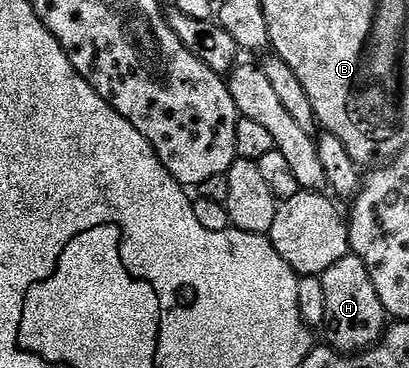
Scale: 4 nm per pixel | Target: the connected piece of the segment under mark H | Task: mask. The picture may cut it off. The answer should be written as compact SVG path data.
M350 252L338 260L338 264L330 264L330 268L319 275L319 280L322 293L326 295L324 326L328 330L327 345L337 352L359 352L375 346L384 336L386 315L382 300L378 300L378 292L374 289L374 280L370 280L370 272L366 272L366 264Z

